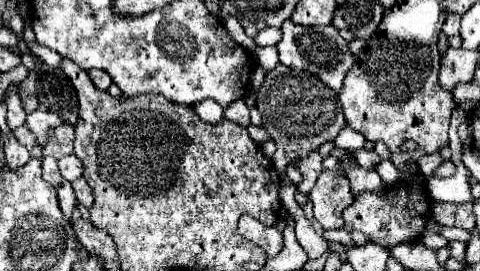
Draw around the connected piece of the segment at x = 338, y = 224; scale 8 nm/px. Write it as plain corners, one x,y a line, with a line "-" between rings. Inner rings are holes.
322,170
308,196
314,204
314,218
322,224
324,230
338,230
344,226
342,210
354,200
344,176

